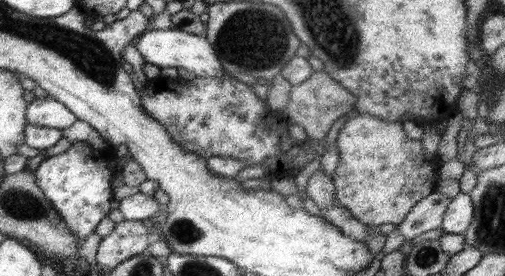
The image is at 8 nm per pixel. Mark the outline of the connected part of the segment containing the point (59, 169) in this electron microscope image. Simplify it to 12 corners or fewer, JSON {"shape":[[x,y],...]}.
{"shape":[[74,141],[36,185],[79,242],[113,200],[107,144]]}

